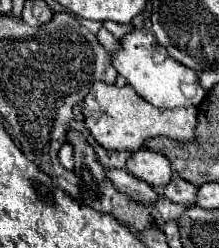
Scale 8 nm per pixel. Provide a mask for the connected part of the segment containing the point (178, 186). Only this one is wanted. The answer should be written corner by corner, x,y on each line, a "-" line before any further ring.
172,177
172,181
162,189
162,195
168,197
172,203
180,203
186,207
194,205
194,199
198,195
198,187
180,179
180,177

